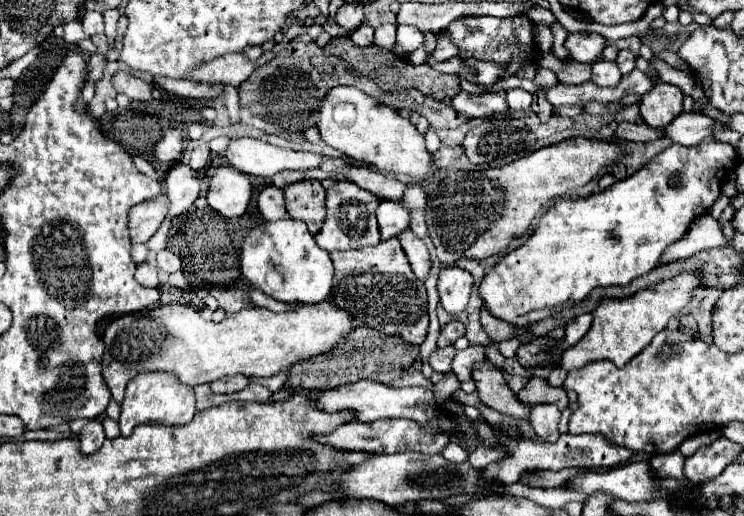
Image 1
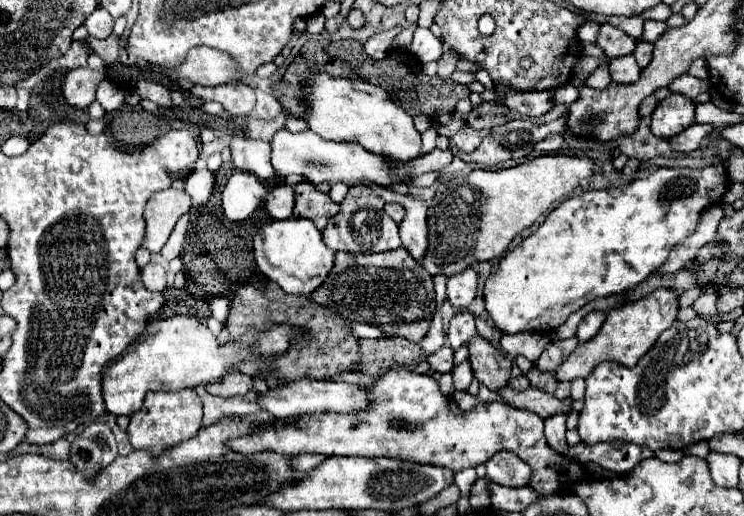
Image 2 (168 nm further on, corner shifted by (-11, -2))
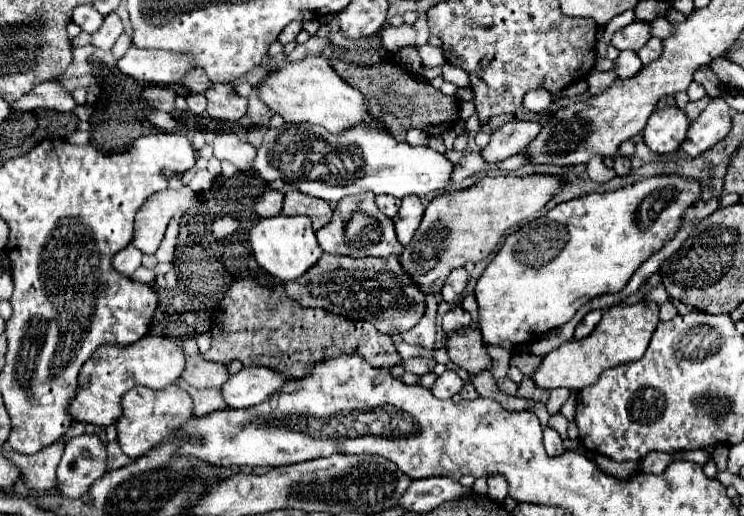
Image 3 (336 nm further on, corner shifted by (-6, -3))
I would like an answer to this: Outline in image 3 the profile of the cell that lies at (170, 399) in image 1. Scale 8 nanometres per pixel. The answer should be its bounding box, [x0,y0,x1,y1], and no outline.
[116,384,192,460]

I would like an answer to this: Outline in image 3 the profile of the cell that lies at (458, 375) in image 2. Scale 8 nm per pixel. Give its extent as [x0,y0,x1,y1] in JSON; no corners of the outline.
[430,370,464,400]

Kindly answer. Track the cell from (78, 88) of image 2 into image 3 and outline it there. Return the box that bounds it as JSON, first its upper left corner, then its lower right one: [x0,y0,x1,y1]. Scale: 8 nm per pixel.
[10,84,76,112]

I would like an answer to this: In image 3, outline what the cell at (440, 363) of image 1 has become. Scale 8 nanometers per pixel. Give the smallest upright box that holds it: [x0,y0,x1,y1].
[402,358,436,376]

